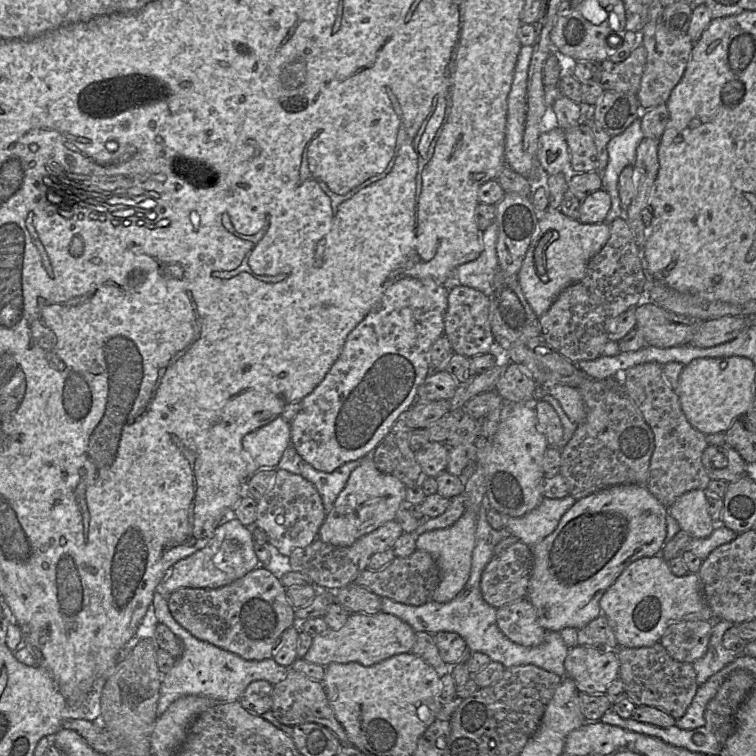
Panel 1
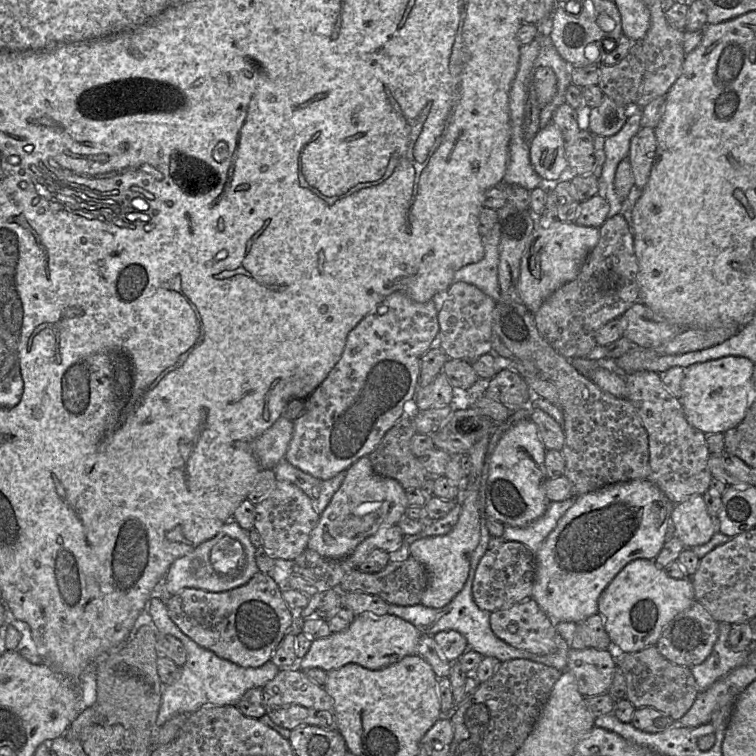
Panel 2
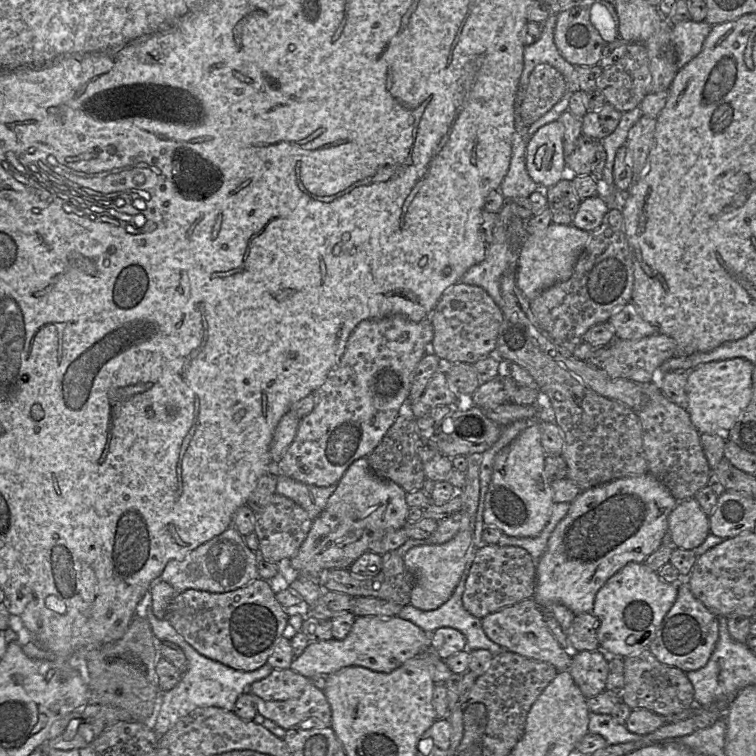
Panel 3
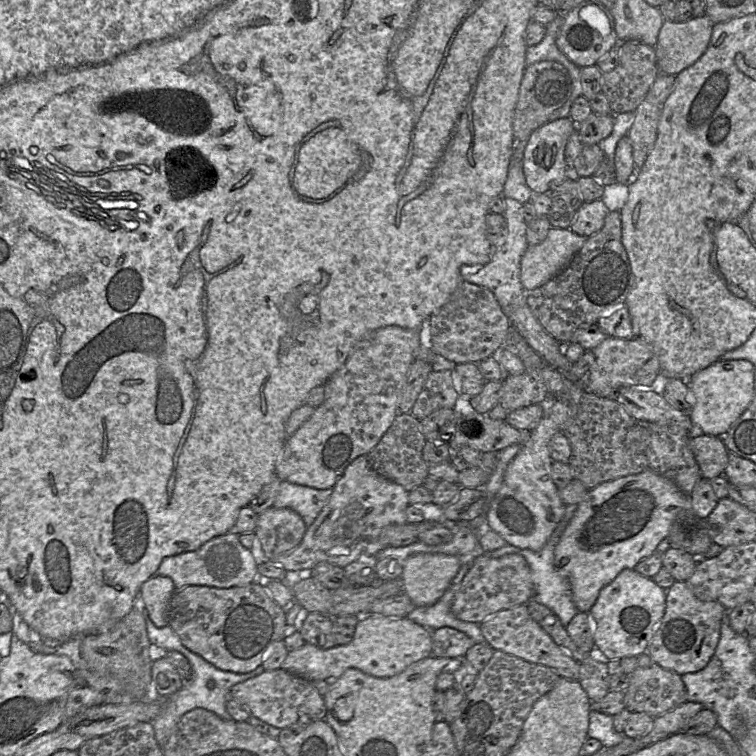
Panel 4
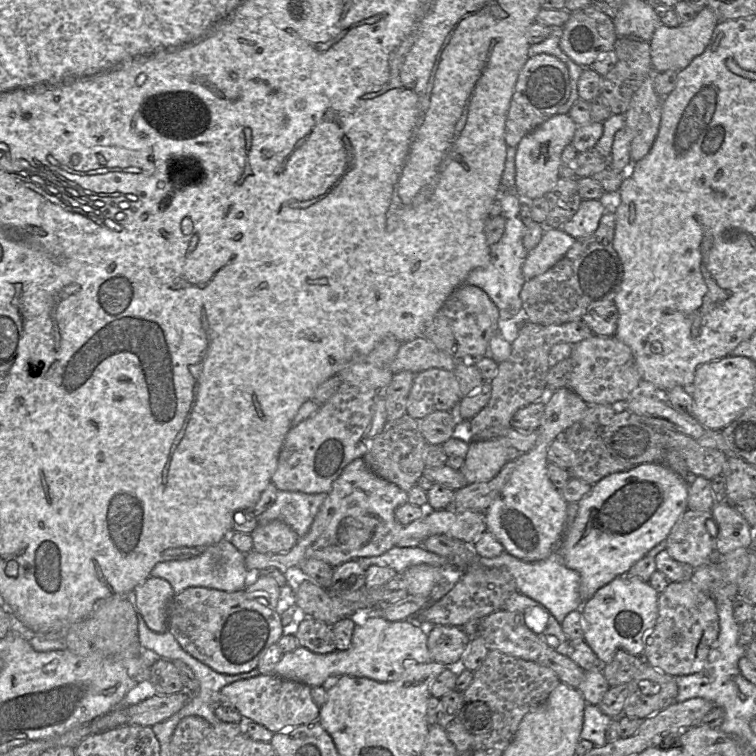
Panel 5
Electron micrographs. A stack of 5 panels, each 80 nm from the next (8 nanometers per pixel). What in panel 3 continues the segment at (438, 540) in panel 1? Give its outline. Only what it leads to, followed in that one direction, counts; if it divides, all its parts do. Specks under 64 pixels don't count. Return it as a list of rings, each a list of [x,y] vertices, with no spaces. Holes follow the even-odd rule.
[[[481,453],[467,456],[468,467],[463,488],[459,490],[462,499],[463,517],[459,532],[443,544],[414,546],[404,555],[404,566],[415,579],[411,590],[410,604],[422,611],[435,610],[448,601],[458,585],[466,564],[466,554],[473,543],[476,513],[480,497],[480,465]]]

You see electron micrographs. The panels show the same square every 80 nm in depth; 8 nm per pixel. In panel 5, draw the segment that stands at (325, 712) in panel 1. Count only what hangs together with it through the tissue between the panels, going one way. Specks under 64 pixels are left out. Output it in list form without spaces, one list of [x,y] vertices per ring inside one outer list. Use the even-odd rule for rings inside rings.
[[[260,674],[224,686],[219,691],[219,704],[232,705],[244,721],[256,722],[273,733],[310,724],[319,719],[320,707],[311,697],[311,687],[274,674]]]

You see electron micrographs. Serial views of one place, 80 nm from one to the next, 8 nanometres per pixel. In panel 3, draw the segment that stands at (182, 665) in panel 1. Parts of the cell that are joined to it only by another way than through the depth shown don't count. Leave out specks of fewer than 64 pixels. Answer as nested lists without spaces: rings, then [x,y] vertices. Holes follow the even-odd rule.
[[[151,605],[147,607],[146,619],[156,641],[169,641],[176,644],[182,649],[188,662],[187,670],[182,674],[178,684],[171,690],[163,692],[159,699],[157,712],[152,720],[152,729],[157,736],[157,740],[180,719],[198,707],[218,707],[233,711],[237,698],[243,692],[247,692],[253,682],[267,677],[273,671],[273,668],[267,663],[254,671],[239,671],[201,655],[178,634],[167,619],[156,618]]]

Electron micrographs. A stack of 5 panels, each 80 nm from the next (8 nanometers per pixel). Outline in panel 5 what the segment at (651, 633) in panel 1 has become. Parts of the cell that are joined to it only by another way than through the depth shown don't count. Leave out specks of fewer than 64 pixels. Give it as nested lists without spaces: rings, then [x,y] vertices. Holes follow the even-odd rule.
[[[623,574],[600,587],[591,598],[582,603],[580,612],[583,638],[600,661],[610,662],[618,649],[623,649],[632,655],[643,655],[645,639],[657,619],[658,596],[659,593],[649,582]]]

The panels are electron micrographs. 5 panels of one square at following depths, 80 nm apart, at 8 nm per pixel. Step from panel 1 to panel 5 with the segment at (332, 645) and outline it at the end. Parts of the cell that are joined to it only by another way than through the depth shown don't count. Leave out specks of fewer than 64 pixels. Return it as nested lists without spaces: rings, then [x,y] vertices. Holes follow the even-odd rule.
[[[369,616],[364,625],[355,626],[349,649],[317,654],[299,646],[282,655],[272,674],[310,687],[323,685],[329,676],[343,675],[367,677],[378,682],[395,681],[410,664],[432,661],[427,640],[428,634],[413,619],[389,621],[384,617]]]

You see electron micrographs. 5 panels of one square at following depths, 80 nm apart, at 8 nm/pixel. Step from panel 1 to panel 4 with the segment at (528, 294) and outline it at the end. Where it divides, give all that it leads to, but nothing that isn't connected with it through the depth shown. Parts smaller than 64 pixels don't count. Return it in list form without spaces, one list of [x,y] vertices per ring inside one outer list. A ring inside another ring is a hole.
[[[551,227],[541,243],[529,245],[520,267],[520,279],[525,290],[534,290],[560,273],[586,239],[569,228]]]

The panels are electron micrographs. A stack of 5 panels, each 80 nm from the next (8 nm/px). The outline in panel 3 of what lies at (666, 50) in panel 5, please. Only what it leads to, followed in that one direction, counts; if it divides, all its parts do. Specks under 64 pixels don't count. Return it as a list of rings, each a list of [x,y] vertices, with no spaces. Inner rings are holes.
[[[691,19],[672,25],[677,66],[680,69],[700,53],[712,26],[706,21],[695,22]]]

